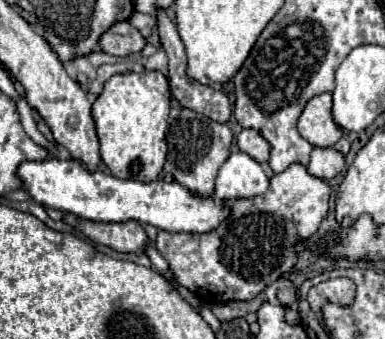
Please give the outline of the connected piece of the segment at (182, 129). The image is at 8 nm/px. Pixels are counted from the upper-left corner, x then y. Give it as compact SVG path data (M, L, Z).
M184 108L178 120L174 120L168 128L166 142L168 142L168 162L172 164L172 176L178 184L190 188L192 192L200 196L212 196L214 192L214 180L218 174L218 168L224 164L224 160L230 156L232 146L232 132L228 124L220 124L210 120L208 116L202 116L194 110Z

